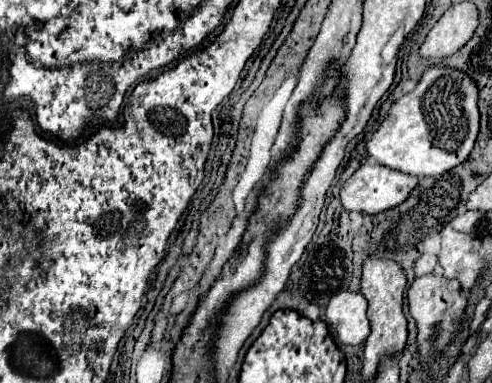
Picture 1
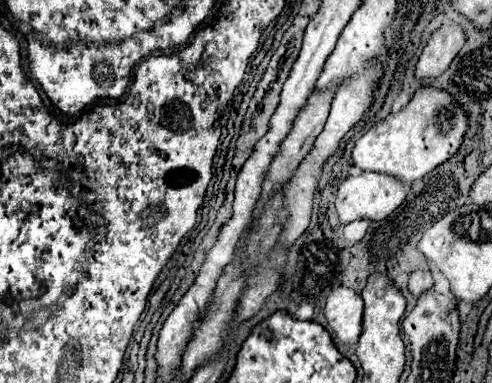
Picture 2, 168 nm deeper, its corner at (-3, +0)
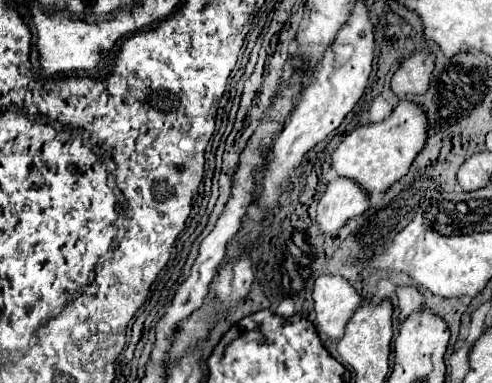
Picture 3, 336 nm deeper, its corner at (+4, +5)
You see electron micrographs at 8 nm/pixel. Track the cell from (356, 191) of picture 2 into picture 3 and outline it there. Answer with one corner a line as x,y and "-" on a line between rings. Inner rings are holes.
335,178
317,204
317,226
323,234
333,234
347,224
347,220
361,216
369,208
369,198
363,190
347,178

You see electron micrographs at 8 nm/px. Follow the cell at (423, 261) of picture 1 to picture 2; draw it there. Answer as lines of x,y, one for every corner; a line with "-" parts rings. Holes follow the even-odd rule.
414,271
410,275
410,281
408,281
408,289
414,297
418,297
420,293
424,293
426,289
432,287
432,275
430,271

